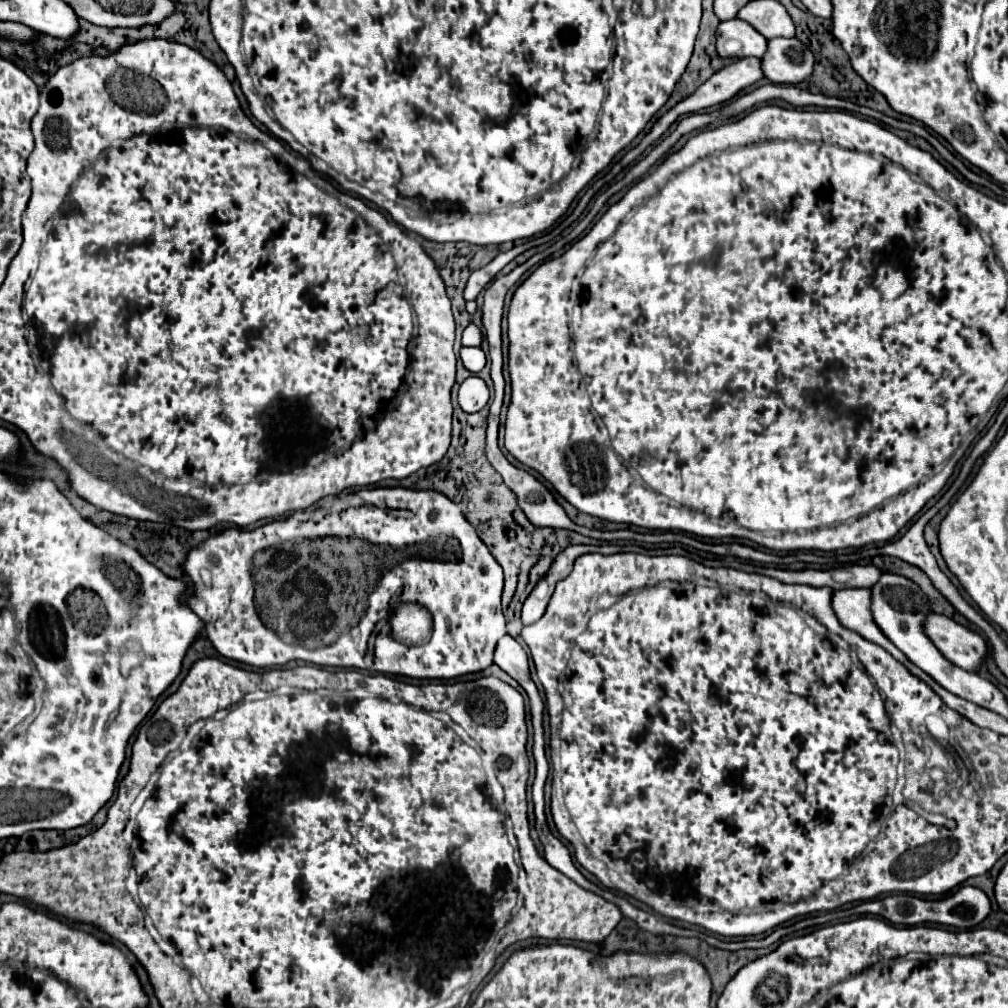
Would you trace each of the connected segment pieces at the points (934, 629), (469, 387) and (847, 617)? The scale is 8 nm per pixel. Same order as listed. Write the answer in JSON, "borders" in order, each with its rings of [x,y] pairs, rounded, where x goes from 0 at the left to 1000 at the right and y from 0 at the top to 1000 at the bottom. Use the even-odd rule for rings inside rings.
{"borders":[[[[921,609],[917,615],[917,629],[938,655],[956,665],[970,665],[980,647],[972,629],[948,619],[944,613],[935,609]]],[[[466,373],[462,375],[458,381],[456,381],[456,387],[454,387],[454,401],[460,409],[474,409],[482,403],[486,395],[486,389],[484,389],[484,383],[478,375],[474,373]]],[[[835,583],[835,585],[829,585],[827,589],[825,589],[825,605],[827,605],[827,609],[829,609],[829,613],[833,615],[833,619],[835,621],[839,621],[841,625],[847,625],[847,627],[851,627],[855,633],[859,633],[859,635],[863,635],[863,637],[867,637],[867,639],[871,639],[871,641],[875,641],[877,645],[881,645],[893,659],[897,659],[899,663],[901,663],[901,667],[903,669],[907,669],[909,673],[913,673],[915,677],[919,677],[933,692],[935,692],[935,696],[940,700],[940,702],[944,702],[944,704],[948,704],[950,708],[954,708],[954,692],[950,692],[950,690],[946,690],[946,688],[942,688],[940,685],[937,685],[935,681],[931,681],[931,677],[927,677],[919,667],[915,667],[915,665],[911,665],[911,661],[907,661],[895,647],[891,647],[889,643],[887,643],[887,639],[879,633],[879,631],[875,631],[875,627],[871,625],[871,621],[867,621],[867,615],[863,613],[863,585],[851,585],[851,583]]]]}

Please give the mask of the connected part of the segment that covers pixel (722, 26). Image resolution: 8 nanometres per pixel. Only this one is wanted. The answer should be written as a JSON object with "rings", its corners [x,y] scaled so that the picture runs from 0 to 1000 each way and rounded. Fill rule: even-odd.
{"rings":[[[732,18],[714,22],[710,28],[710,52],[714,58],[756,58],[758,52],[740,54],[734,50],[760,50],[760,38],[752,34],[742,22],[734,22]]]}

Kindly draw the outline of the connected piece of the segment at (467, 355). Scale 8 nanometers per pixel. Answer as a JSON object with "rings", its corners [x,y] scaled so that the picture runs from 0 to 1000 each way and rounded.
{"rings":[[[458,343],[456,345],[456,357],[458,357],[460,365],[466,367],[468,371],[476,369],[480,365],[480,361],[482,361],[482,353],[480,353],[480,349],[476,345],[460,345]]]}

